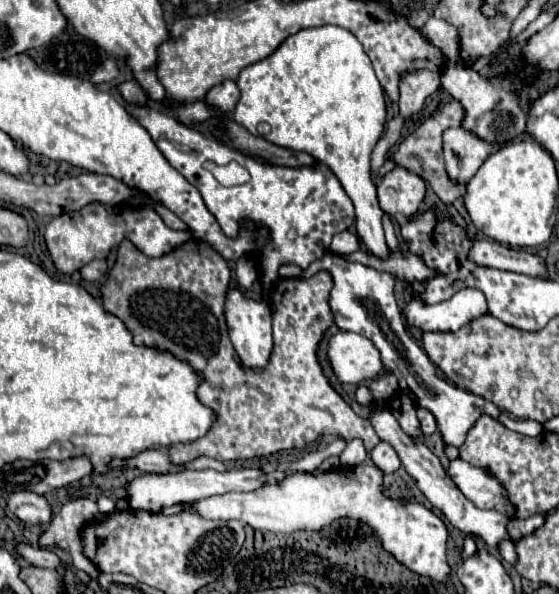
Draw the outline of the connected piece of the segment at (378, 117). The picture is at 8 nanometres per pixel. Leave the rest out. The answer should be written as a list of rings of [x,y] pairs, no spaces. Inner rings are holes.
[[[339,26],[301,30],[299,34],[287,38],[269,58],[243,68],[237,78],[237,86],[241,90],[241,98],[233,110],[233,120],[255,136],[257,136],[257,124],[267,122],[271,126],[269,142],[289,150],[309,152],[315,160],[329,166],[333,174],[339,178],[347,196],[353,200],[357,214],[357,234],[363,246],[367,246],[371,254],[385,258],[389,254],[389,248],[385,244],[383,224],[381,224],[383,210],[379,208],[375,182],[371,180],[369,158],[377,140],[383,134],[387,110],[385,110],[383,88],[375,76],[371,60],[365,54],[361,42],[349,30]]]

